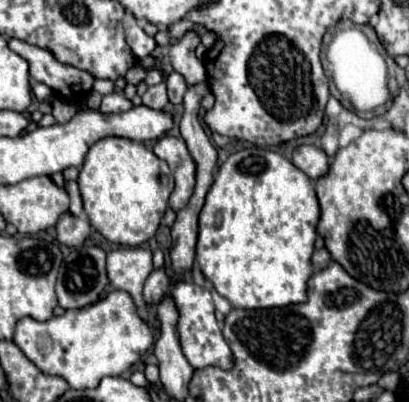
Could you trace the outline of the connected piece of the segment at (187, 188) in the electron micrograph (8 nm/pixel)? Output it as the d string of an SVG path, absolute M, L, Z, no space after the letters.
M170 133L162 135L154 149L152 149L160 159L164 159L168 163L168 167L172 169L172 175L174 175L174 181L176 181L176 187L170 195L170 209L174 209L176 213L180 209L186 207L186 203L190 201L192 197L192 191L194 191L194 175L196 175L196 165L186 149L186 143Z

